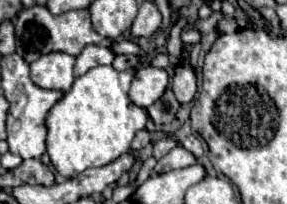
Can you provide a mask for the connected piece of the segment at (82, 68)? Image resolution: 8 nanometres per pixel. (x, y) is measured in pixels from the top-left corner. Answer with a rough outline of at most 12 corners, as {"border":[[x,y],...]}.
{"border":[[87,45],[75,63],[75,77],[97,65],[111,65],[113,51]]}

